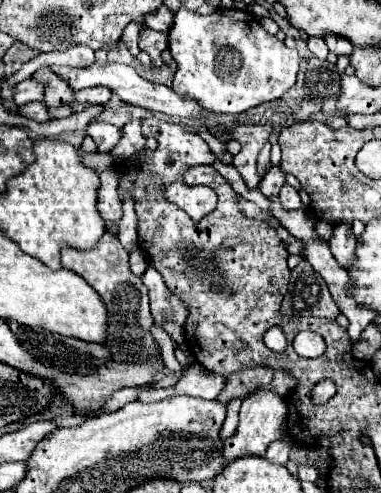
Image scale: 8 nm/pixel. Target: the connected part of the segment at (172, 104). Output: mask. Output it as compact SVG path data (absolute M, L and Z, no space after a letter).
M93 63L91 67L85 67L85 69L69 69L69 67L53 67L53 71L69 81L71 89L87 89L87 87L97 87L97 85L105 85L109 87L113 93L117 93L123 101L131 103L131 105L137 105L137 107L145 107L145 109L157 111L159 113L165 113L165 115L175 115L175 117L195 117L195 119L205 119L209 115L209 111L205 107L201 107L197 101L189 99L189 97L181 97L177 95L171 87L165 87L165 85L151 83L143 77L139 77L135 73L133 67L129 65L121 65L121 63L105 63L105 65L99 65L99 63Z

